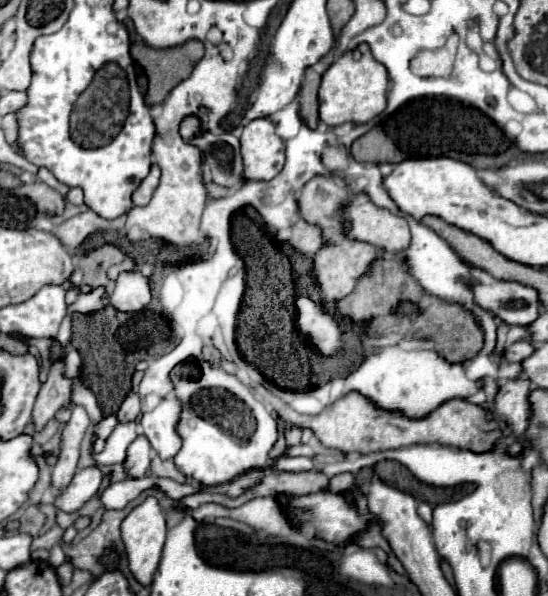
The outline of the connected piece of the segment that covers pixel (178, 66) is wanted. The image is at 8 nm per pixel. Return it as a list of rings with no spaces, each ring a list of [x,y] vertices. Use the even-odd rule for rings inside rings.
[[[186,41],[184,45],[176,45],[170,49],[160,49],[158,57],[156,51],[144,51],[150,57],[140,57],[138,61],[150,63],[144,67],[148,75],[148,105],[160,105],[166,95],[186,77],[190,77],[194,65],[204,57],[202,41]]]

